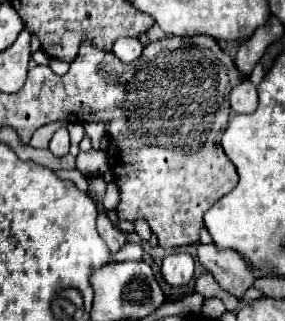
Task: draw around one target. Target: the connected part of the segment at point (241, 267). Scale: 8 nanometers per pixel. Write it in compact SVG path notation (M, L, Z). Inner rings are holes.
M197 243L197 257L201 265L217 279L217 283L239 299L255 281L255 273L233 249L217 249L213 243Z

